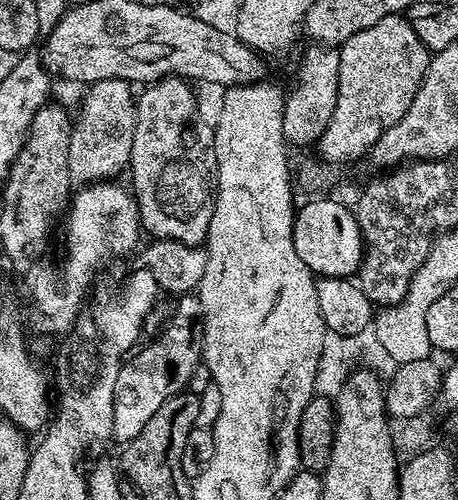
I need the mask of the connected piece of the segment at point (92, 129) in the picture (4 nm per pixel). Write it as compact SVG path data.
M106 79L90 84L80 105L80 115L73 119L69 145L69 173L79 185L111 181L128 170L135 132L136 92L125 79Z

